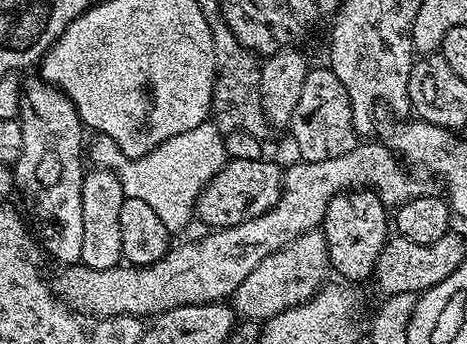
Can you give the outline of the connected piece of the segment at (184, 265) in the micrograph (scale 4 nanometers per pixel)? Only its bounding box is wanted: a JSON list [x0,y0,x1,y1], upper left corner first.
[55,142,427,318]

